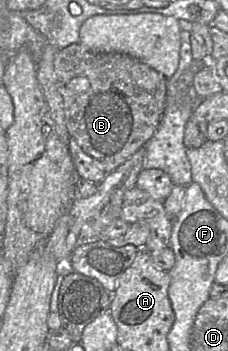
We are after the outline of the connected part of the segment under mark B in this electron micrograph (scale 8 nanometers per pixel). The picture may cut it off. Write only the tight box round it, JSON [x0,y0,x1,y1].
[54,43,167,174]

